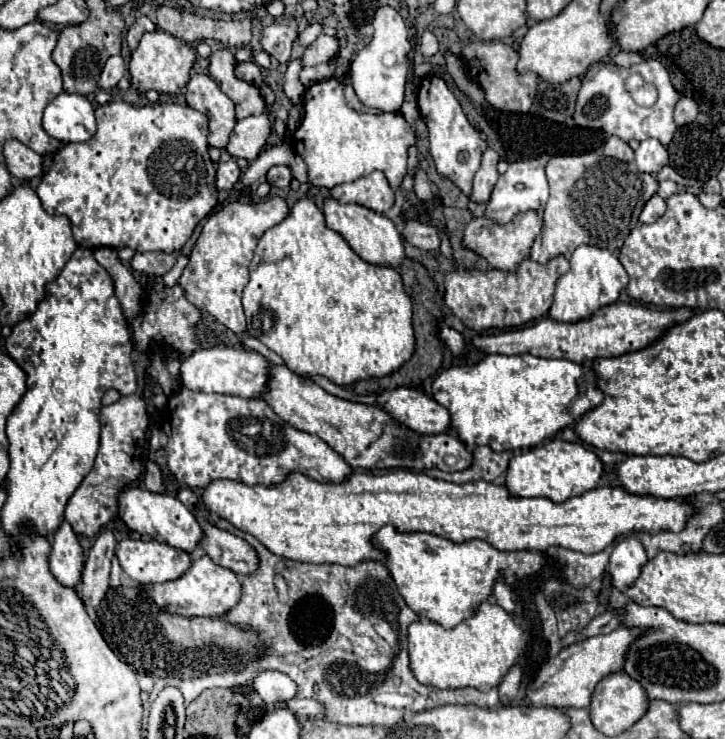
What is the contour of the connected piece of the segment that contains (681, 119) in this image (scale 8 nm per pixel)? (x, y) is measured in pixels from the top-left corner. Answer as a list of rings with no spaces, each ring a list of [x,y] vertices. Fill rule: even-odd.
[[[684,96],[678,104],[676,104],[676,110],[674,110],[674,120],[678,126],[684,126],[684,124],[690,124],[694,122],[698,114],[698,102],[690,96]]]

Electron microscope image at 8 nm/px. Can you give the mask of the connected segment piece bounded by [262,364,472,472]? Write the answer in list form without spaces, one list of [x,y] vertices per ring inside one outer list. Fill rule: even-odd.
[[[270,364],[266,392],[262,398],[270,404],[270,408],[292,428],[314,434],[322,438],[336,454],[344,458],[344,462],[352,470],[384,470],[384,468],[404,468],[412,472],[424,472],[430,468],[440,468],[446,472],[464,470],[472,464],[472,454],[454,434],[438,434],[428,436],[410,430],[408,426],[394,420],[380,406],[368,406],[360,402],[342,400],[338,396],[328,394],[312,380],[298,378],[284,364]],[[446,456],[454,456],[456,464],[448,466],[444,462]]]

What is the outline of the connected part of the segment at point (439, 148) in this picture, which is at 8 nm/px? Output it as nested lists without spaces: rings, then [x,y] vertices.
[[[440,76],[422,78],[418,88],[418,108],[420,116],[428,126],[430,136],[430,156],[438,174],[454,182],[466,196],[472,192],[472,178],[478,170],[478,162],[482,158],[482,148],[486,148],[486,140],[478,134],[478,130],[468,122],[466,114],[462,112],[460,102],[448,90],[446,82]]]

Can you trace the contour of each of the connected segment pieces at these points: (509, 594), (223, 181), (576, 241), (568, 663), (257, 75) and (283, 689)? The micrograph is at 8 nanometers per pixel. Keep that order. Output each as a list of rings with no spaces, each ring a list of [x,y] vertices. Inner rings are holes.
[[[498,580],[498,584],[494,586],[494,598],[506,612],[514,613],[514,594],[510,588],[506,588],[506,584],[502,584],[502,580]]]
[[[234,160],[218,164],[216,168],[216,188],[218,190],[232,190],[240,178],[240,168]]]
[[[596,152],[574,154],[574,156],[554,156],[546,164],[546,176],[550,184],[550,200],[544,210],[541,234],[530,250],[530,258],[540,264],[546,264],[556,256],[566,256],[566,248],[574,250],[580,244],[606,248],[610,252],[618,250],[624,244],[630,230],[634,228],[636,216],[642,212],[644,204],[658,192],[658,182],[650,174],[636,172],[634,162],[620,162]]]
[[[616,628],[610,634],[590,636],[582,642],[566,646],[558,656],[550,658],[540,672],[536,674],[534,682],[526,690],[526,698],[530,700],[530,706],[558,706],[558,708],[588,708],[590,698],[594,694],[596,684],[618,670],[624,668],[626,652],[630,644],[646,634],[648,628]]]
[[[242,62],[236,66],[236,76],[248,84],[254,84],[254,86],[262,86],[264,84],[264,78],[262,78],[262,70],[258,64],[254,62]]]
[[[262,672],[256,680],[254,680],[254,692],[260,694],[260,698],[266,704],[278,704],[278,702],[286,702],[290,698],[296,696],[298,686],[294,680],[290,680],[286,674],[282,672]]]

